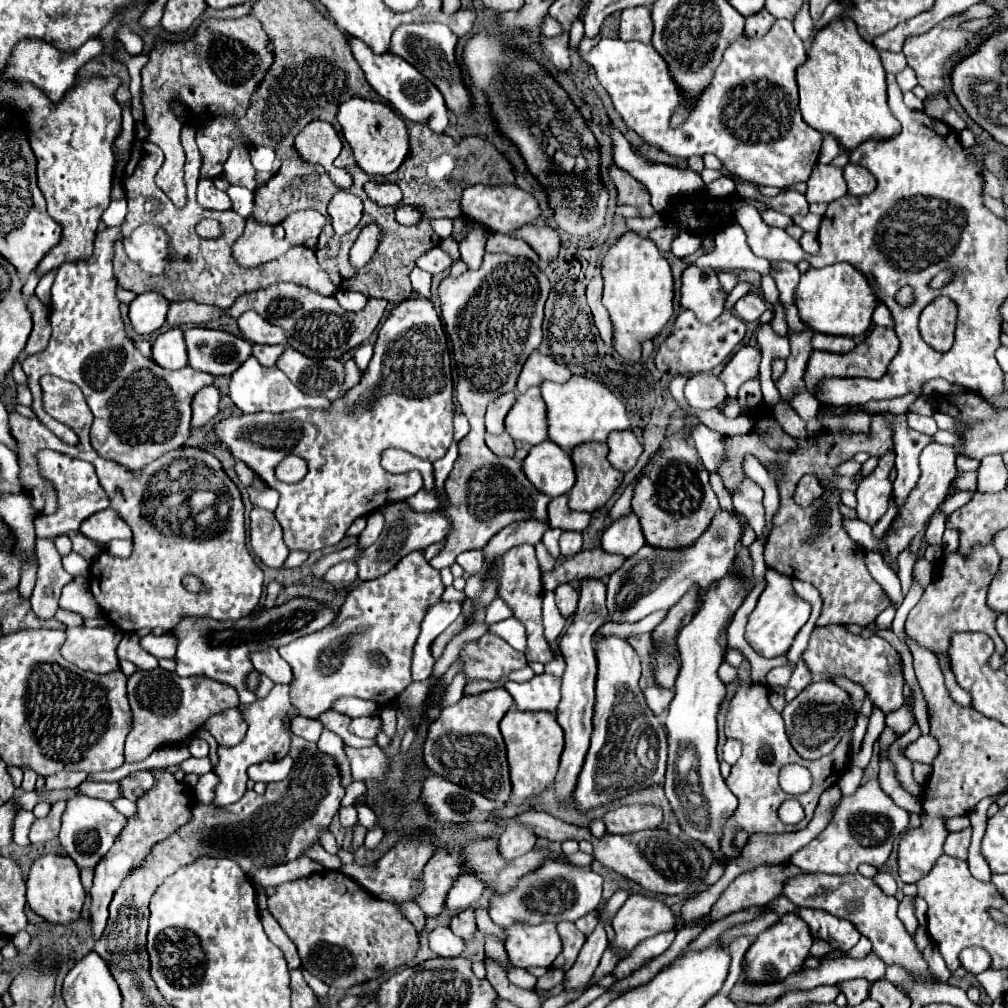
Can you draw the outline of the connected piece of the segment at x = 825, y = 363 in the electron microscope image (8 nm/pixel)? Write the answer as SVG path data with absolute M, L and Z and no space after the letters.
M877 326L863 342L859 342L855 346L855 352L849 352L847 356L813 350L811 358L807 362L807 368L805 368L805 376L803 376L805 388L807 388L807 392L815 394L817 384L821 384L825 378L873 378L873 380L879 380L887 372L887 366L893 360L893 356L897 354L897 350L899 350L899 338L897 338L895 330L881 328L881 326Z

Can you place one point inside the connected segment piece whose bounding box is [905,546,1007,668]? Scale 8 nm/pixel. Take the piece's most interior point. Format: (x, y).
(957, 602)

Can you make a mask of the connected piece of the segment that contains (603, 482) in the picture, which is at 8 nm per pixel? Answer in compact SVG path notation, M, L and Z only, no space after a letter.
M599 442L583 444L571 452L571 458L575 464L577 482L569 492L569 506L579 512L595 512L603 508L623 482L623 472L615 470L607 460L607 444L599 444Z

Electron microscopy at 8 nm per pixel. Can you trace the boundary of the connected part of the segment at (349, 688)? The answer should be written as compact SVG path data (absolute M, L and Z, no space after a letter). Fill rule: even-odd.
M411 552L411 556L399 560L399 564L391 572L387 572L387 576L361 582L357 588L353 588L339 608L337 620L331 626L279 648L279 654L283 656L283 660L289 662L295 676L295 684L291 684L291 700L295 700L295 708L299 708L303 716L315 718L319 716L319 712L329 710L331 700L337 700L339 696L357 696L363 700L371 700L377 702L381 710L395 704L397 696L411 684L411 656L421 632L425 612L429 606L441 602L443 590L445 586L441 582L439 570L431 568L421 552ZM377 656L383 656L387 664L379 666L375 662Z

